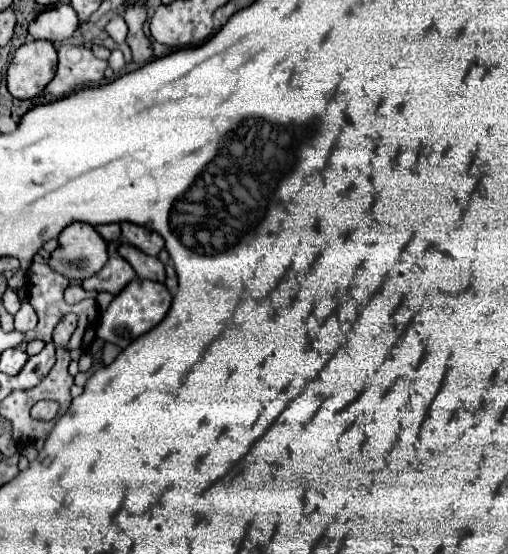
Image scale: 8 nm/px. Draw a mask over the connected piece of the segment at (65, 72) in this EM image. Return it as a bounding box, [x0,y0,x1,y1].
[44,44,108,98]

